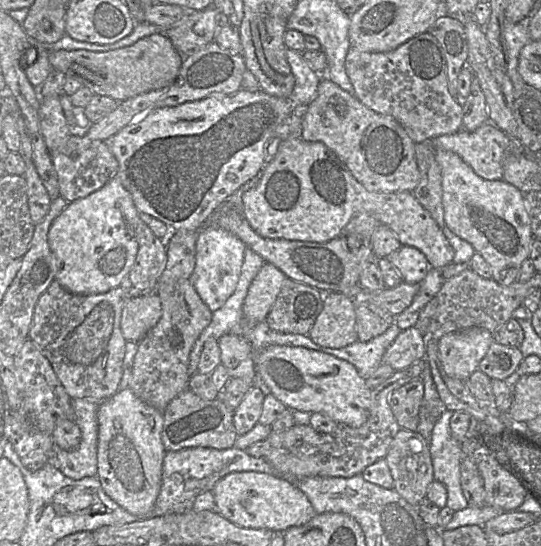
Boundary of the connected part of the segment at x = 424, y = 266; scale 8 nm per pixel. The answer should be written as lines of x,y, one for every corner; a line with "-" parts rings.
402,245
386,258
396,268
403,282
408,284
419,284
429,270
427,258
415,247

